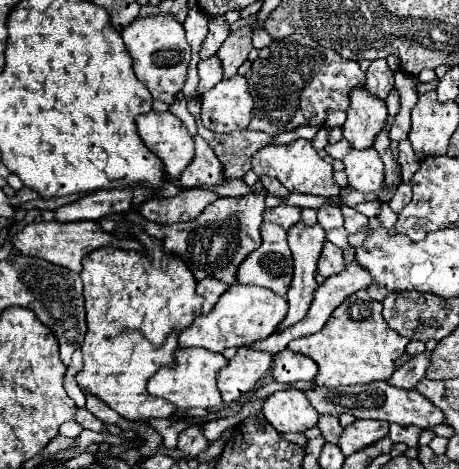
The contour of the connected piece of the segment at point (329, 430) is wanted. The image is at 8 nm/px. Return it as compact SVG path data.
M319 416L319 430L321 430L321 436L331 442L331 444L337 444L337 440L341 438L341 430L343 426L339 424L339 418L337 416Z

